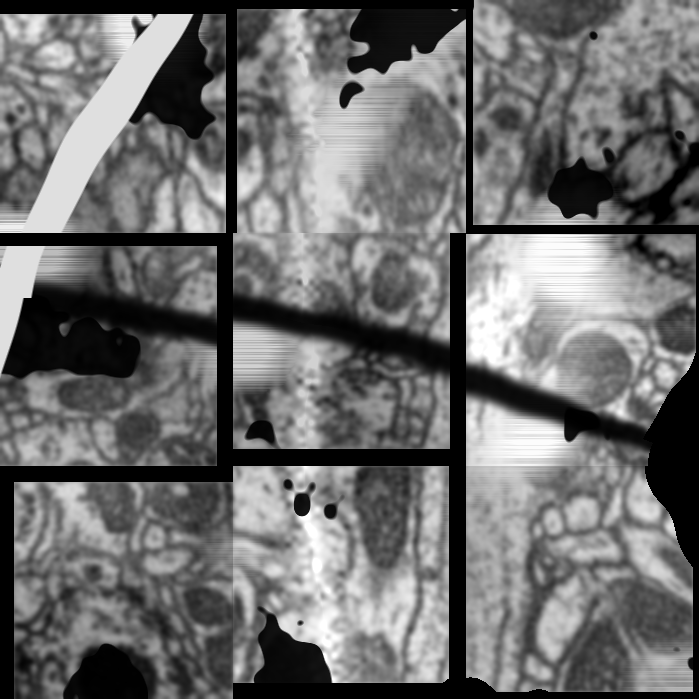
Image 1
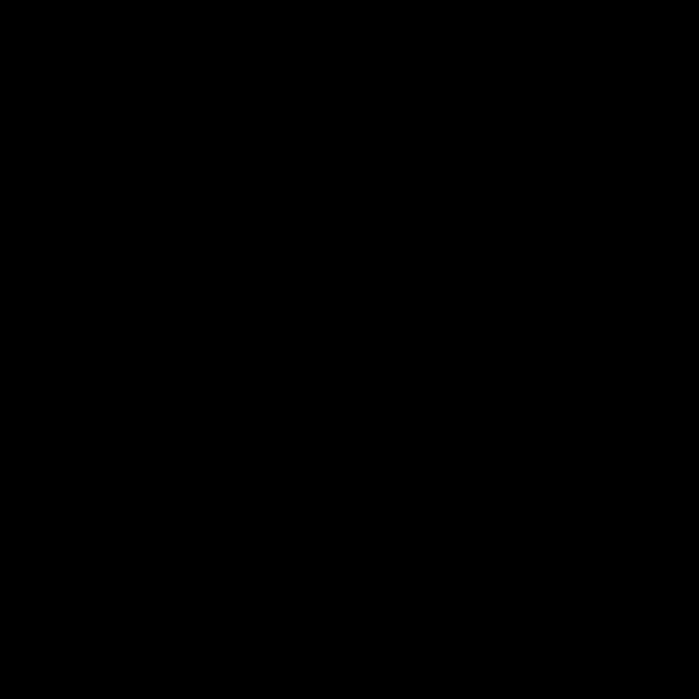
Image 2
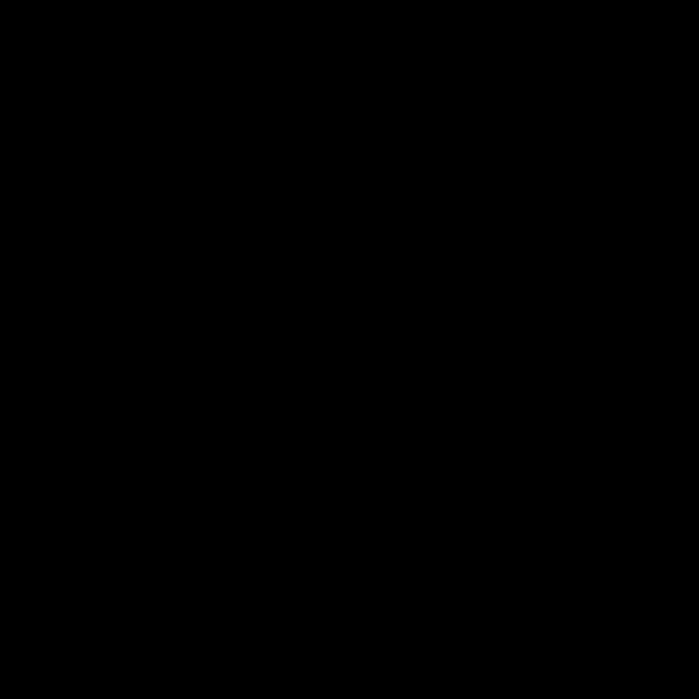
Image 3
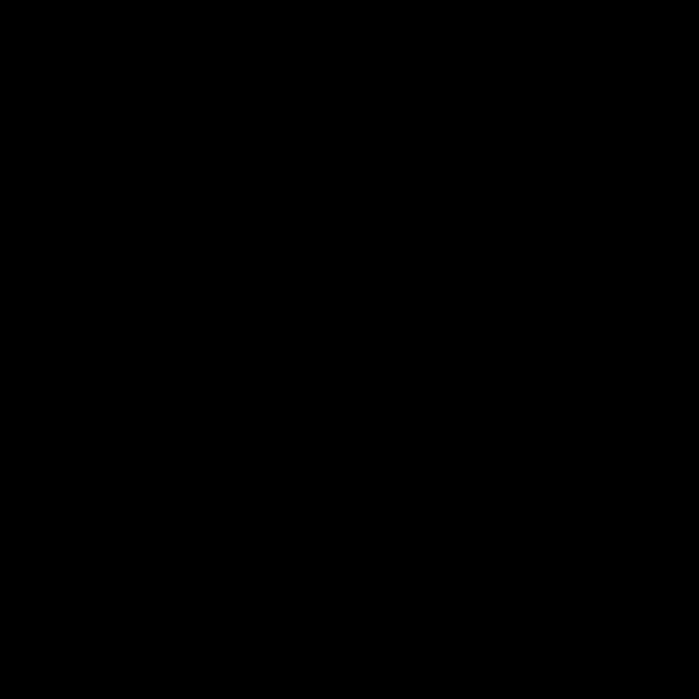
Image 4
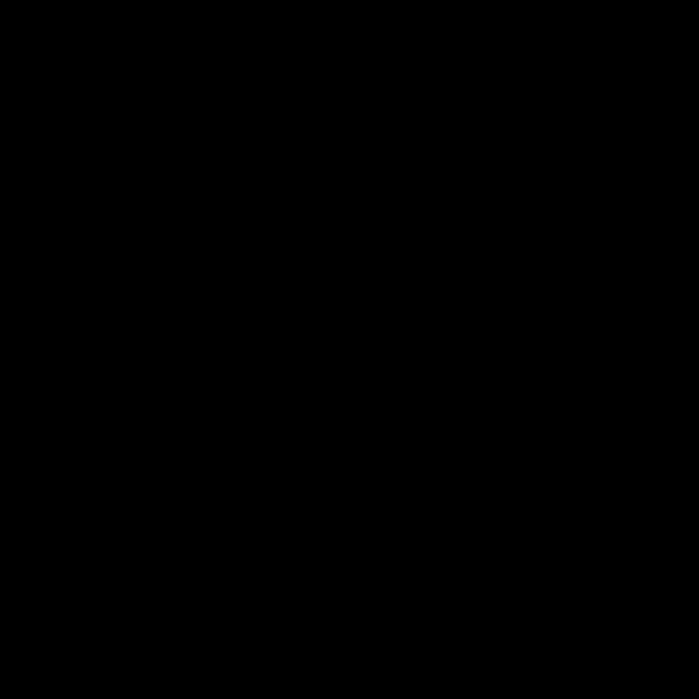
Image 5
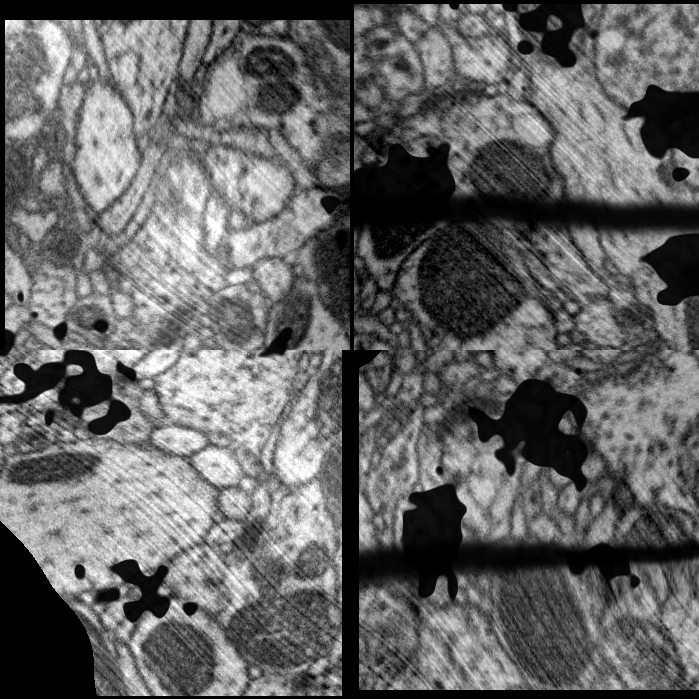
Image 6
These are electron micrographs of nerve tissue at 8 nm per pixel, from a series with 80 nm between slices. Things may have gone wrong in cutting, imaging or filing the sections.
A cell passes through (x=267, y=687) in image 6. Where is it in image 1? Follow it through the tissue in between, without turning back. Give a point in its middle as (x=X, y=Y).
(x=19, y=600)

